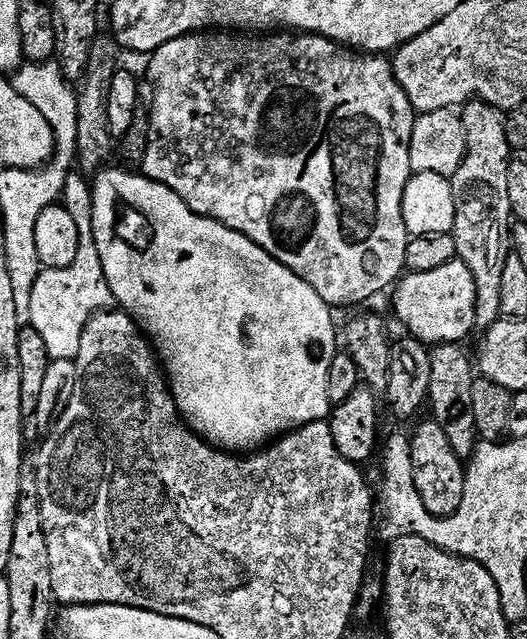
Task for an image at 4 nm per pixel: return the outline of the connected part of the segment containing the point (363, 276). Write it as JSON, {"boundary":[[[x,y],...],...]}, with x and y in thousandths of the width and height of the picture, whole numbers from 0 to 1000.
{"boundary":[[[380,47],[362,52],[361,56],[328,59],[328,66],[313,66],[313,72],[306,72],[298,80],[285,83],[283,94],[287,94],[287,102],[279,106],[279,119],[287,124],[287,169],[283,167],[287,196],[279,211],[279,233],[268,264],[269,274],[287,282],[296,282],[300,288],[309,288],[321,297],[328,297],[351,316],[351,322],[359,322],[359,329],[366,329],[378,338],[395,338],[397,343],[410,344],[414,351],[423,351],[446,363],[455,363],[465,372],[472,372],[482,382],[495,385],[495,391],[503,391],[526,410],[533,410],[543,419],[556,423],[556,429],[564,429],[579,441],[586,441],[586,448],[594,448],[594,454],[602,454],[602,460],[619,476],[641,479],[641,476],[666,476],[672,469],[696,469],[702,463],[731,455],[734,449],[736,455],[767,430],[769,391],[772,390],[776,365],[765,340],[765,304],[769,291],[784,272],[776,254],[776,222],[784,210],[791,177],[782,169],[776,153],[761,141],[761,135],[750,127],[746,100],[740,92],[719,85],[691,85],[649,69],[638,69],[634,63],[620,63],[613,56],[588,53],[499,53],[486,59],[476,53],[440,53],[431,47]]]}

